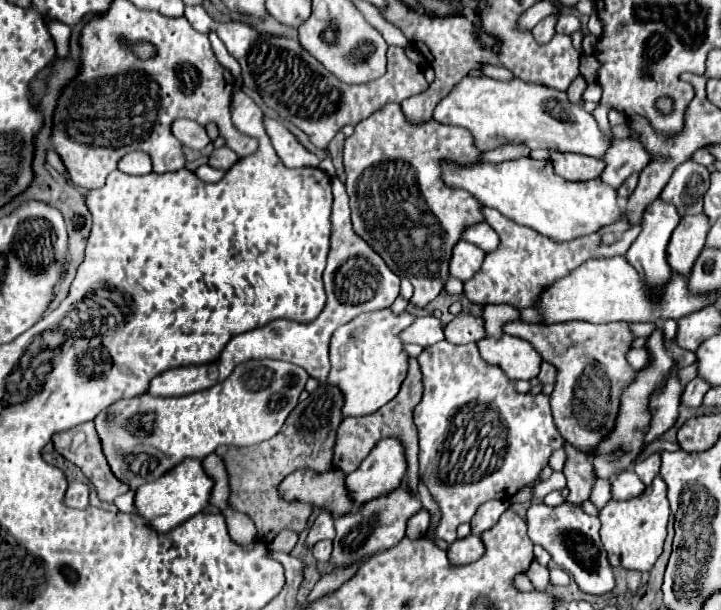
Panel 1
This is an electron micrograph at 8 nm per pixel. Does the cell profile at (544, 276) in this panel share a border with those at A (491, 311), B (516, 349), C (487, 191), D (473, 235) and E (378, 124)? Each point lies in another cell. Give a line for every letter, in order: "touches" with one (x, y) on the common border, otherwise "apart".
A: touches (502, 303)
B: apart
C: touches (535, 230)
D: touches (496, 234)
E: touches (483, 214)

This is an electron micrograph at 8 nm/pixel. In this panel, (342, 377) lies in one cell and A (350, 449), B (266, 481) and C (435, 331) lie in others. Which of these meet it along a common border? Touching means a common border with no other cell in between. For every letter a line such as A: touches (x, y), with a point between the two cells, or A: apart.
A: touches (388, 401)
B: touches (341, 395)
C: touches (404, 329)

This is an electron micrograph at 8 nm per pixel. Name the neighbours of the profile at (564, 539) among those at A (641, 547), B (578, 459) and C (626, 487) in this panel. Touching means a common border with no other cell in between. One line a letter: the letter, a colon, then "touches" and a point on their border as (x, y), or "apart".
A: touches (602, 543)
B: touches (573, 504)
C: apart

